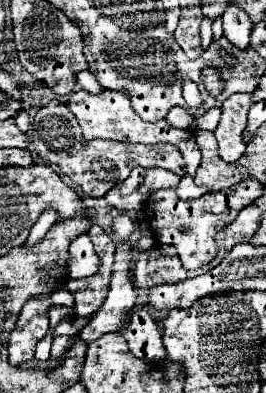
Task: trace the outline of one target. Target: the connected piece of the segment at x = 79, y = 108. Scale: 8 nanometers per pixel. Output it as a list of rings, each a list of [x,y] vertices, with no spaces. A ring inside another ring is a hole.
[[[79,89],[75,93],[69,95],[67,101],[69,111],[77,117],[81,129],[83,129],[83,139],[111,139],[111,141],[125,141],[125,143],[173,143],[185,161],[185,169],[189,175],[195,175],[199,161],[201,161],[201,151],[195,143],[193,131],[177,131],[175,127],[169,127],[165,121],[157,121],[157,123],[147,123],[143,121],[133,109],[131,103],[127,99],[127,95],[119,93],[119,91],[103,91],[99,95],[93,95],[85,89]]]

